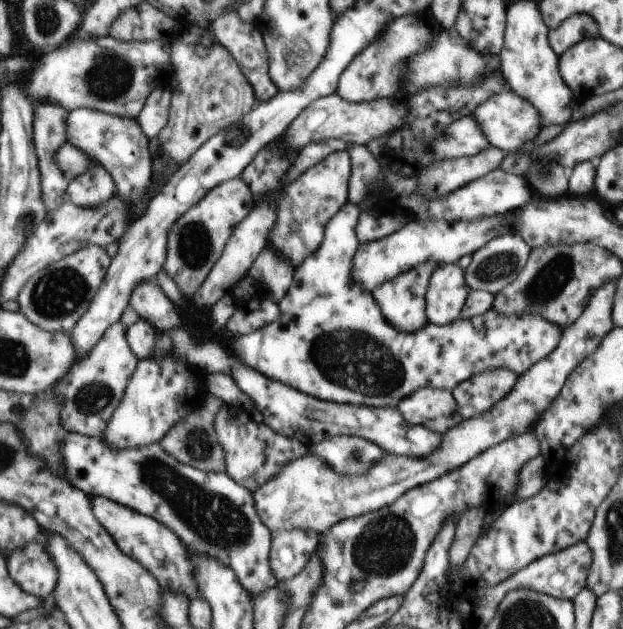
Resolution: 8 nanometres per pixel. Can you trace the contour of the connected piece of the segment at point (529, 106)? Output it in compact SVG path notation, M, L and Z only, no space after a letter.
M512 90L492 95L470 115L476 118L476 122L483 128L491 140L492 147L499 148L505 153L520 150L524 144L534 140L543 127L543 116L540 115L539 108L534 103L520 98L520 95Z

